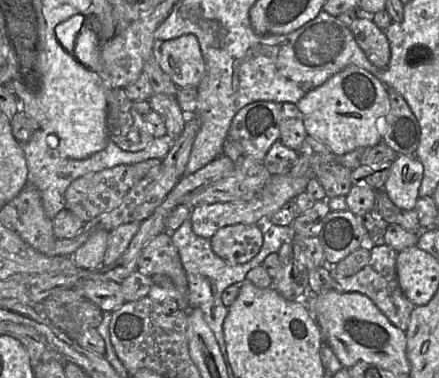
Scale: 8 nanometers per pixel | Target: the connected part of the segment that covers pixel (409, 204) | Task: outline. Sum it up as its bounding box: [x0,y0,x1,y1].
[384,155,423,210]

